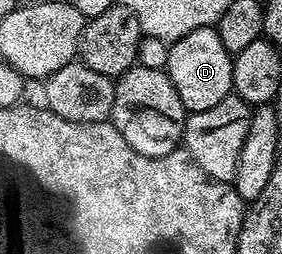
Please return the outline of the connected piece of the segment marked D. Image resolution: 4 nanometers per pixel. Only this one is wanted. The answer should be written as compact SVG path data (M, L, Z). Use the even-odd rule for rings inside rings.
M202 26L189 36L181 36L176 42L168 45L169 60L165 67L173 88L177 88L177 96L181 96L181 104L187 114L205 112L205 108L213 108L213 104L221 104L233 90L233 56L221 44L221 36L215 26Z

